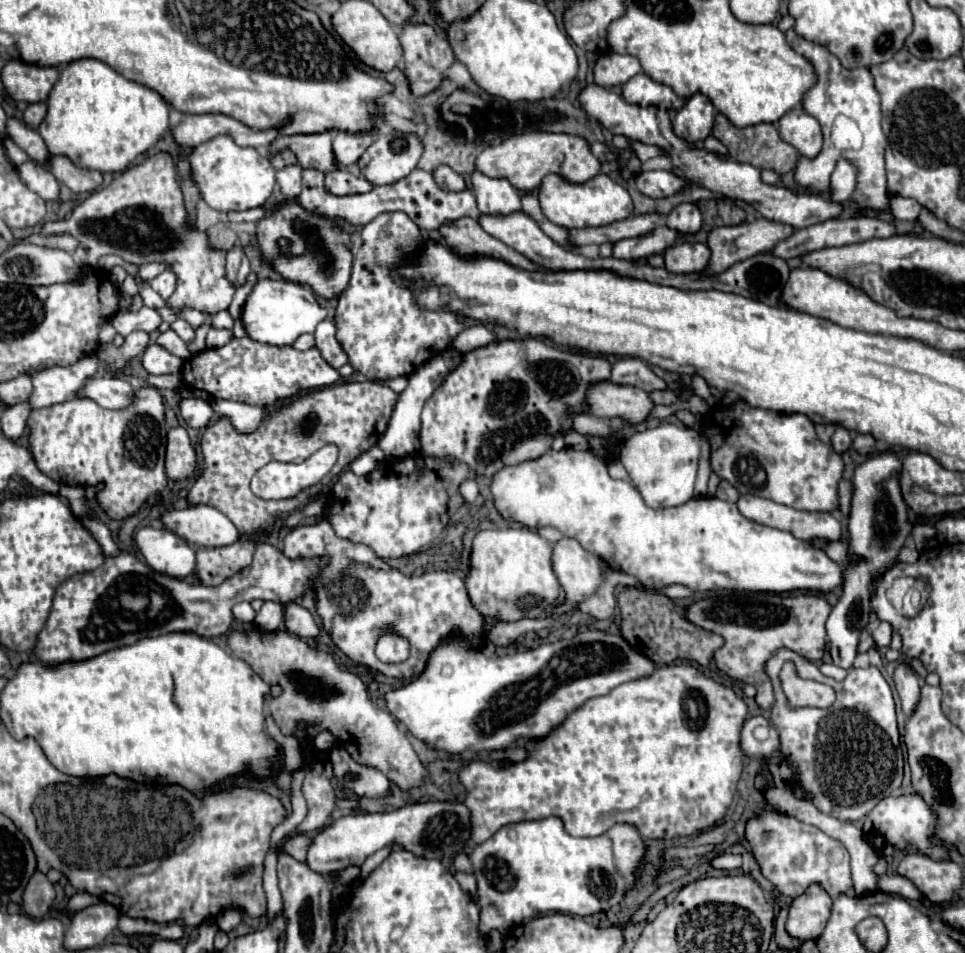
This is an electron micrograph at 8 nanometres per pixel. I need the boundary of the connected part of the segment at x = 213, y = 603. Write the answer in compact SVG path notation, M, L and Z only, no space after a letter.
M262 542L262 544L258 544L258 548L254 552L254 562L248 568L240 570L238 574L228 578L224 584L220 584L216 588L208 588L208 586L202 586L196 582L160 574L160 572L152 570L148 564L140 562L136 556L122 552L116 558L106 558L104 564L98 566L96 570L70 576L66 582L62 582L56 588L50 616L48 616L44 628L40 630L36 646L34 646L34 656L38 662L42 662L46 666L58 666L64 662L82 662L82 660L96 658L108 650L134 644L146 636L160 636L160 634L168 634L168 632L194 632L194 634L200 634L206 638L220 636L220 634L226 634L232 626L232 606L234 604L242 602L242 600L254 600L254 598L272 600L272 602L292 602L304 592L306 584L312 586L314 574L324 564L326 564L324 558L288 560L278 548Z

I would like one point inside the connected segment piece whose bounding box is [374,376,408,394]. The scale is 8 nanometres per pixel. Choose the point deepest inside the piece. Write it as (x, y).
(397, 384)

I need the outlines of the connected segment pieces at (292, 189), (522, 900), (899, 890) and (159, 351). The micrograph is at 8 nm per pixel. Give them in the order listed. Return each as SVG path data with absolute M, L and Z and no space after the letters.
M298 164L286 166L284 170L276 172L276 182L278 182L284 196L296 198L300 194L300 172L302 172L302 168Z
M550 816L550 818L544 818L544 820L530 820L530 822L518 822L518 824L510 824L510 826L504 826L500 828L492 838L488 838L486 842L478 844L474 848L474 852L470 854L470 862L472 862L472 868L474 868L474 874L476 874L476 880L478 880L478 904L480 904L480 932L482 934L488 934L490 930L500 930L502 934L508 934L508 928L514 928L514 924L520 924L522 920L530 920L530 918L536 918L540 914L546 914L546 912L564 912L564 914L572 914L572 916L590 916L590 914L598 914L598 912L606 912L610 910L610 906L616 906L618 902L624 900L628 888L636 882L636 870L642 862L642 852L646 852L646 846L644 846L644 838L640 836L640 832L632 826L632 824L618 824L618 830L614 834L614 830L606 832L606 834L600 834L596 838L572 838L564 826L562 826L562 820L556 818L556 816Z
M878 860L878 864L874 866L874 874L876 874L876 888L880 892L888 892L888 894L898 894L906 900L920 900L922 894L920 890L904 876L892 874L888 876L888 868L886 868L886 860Z
M150 344L142 356L142 366L148 374L178 374L182 370L182 362L182 358L170 354L158 344Z

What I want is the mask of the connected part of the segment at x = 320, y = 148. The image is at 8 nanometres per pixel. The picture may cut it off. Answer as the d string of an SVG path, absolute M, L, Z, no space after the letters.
M334 132L278 136L272 144L268 144L268 156L274 156L282 150L291 150L303 169L314 168L327 173L336 170L332 154L332 136Z

